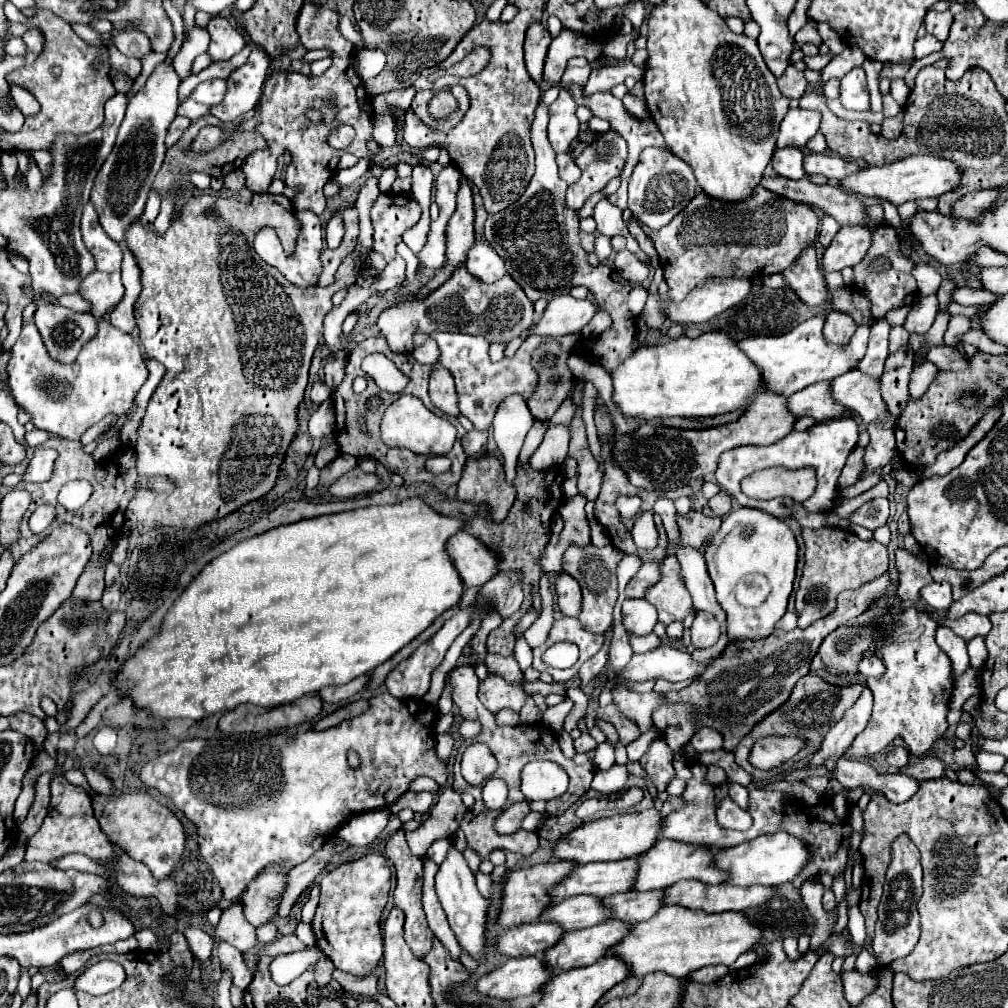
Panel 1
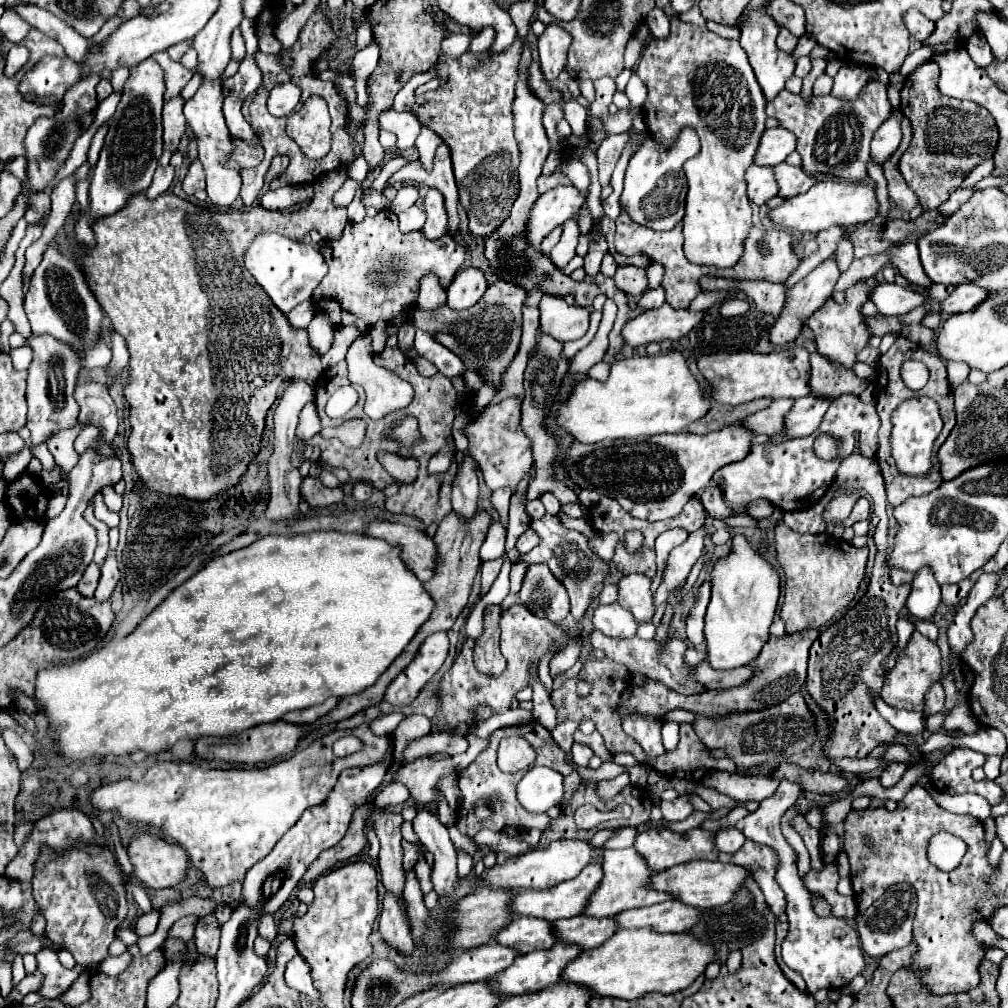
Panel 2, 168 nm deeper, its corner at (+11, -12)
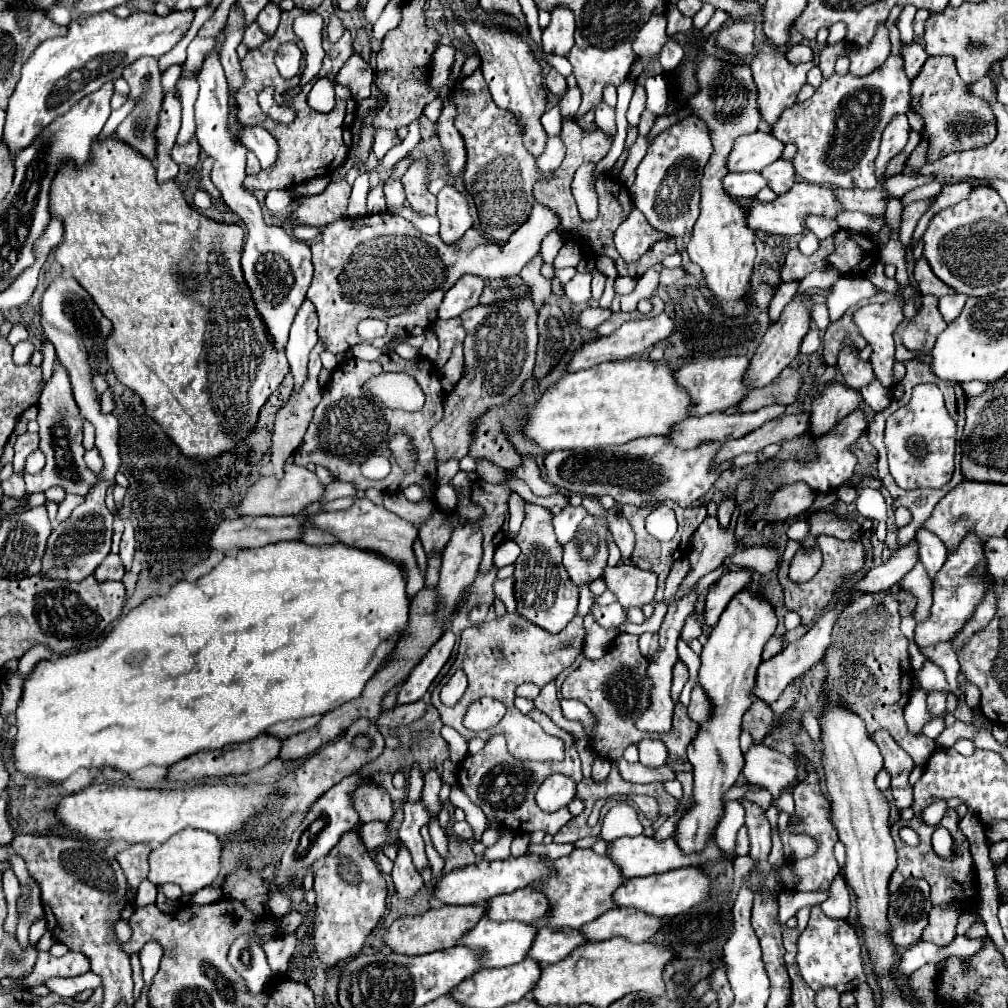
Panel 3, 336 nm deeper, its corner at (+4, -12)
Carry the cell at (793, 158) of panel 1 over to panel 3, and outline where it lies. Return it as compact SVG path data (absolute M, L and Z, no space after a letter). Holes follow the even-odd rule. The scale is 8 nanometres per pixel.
M731 172L723 178L723 186L727 190L727 194L731 198L755 198L757 192L767 186L765 178L757 172L757 174L751 174L751 172Z

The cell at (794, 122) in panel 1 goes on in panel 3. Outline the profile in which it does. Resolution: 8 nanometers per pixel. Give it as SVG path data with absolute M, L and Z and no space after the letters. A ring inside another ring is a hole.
M755 132L735 138L735 146L727 158L729 172L761 172L767 164L781 158L783 142L771 134Z

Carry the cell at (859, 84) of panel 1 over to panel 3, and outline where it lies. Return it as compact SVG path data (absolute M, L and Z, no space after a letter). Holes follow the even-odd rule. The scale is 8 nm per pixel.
M883 22L879 30L875 32L875 38L871 38L871 46L855 46L849 52L851 58L851 74L865 76L871 74L871 70L879 68L883 60L887 60L891 52L891 40L889 40L889 28Z

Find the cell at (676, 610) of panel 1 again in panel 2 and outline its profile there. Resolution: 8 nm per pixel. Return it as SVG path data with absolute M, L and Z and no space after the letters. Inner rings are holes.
M630 574L618 582L618 604L634 614L636 622L652 622L654 596L650 592L652 578L644 574Z

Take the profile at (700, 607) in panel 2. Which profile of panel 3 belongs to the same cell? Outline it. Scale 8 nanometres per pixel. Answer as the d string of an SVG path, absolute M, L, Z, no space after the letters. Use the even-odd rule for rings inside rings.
M745 568L733 570L733 572L725 572L707 592L707 600L705 600L705 624L707 626L715 626L721 612L725 610L727 602L739 594L739 590L747 590L751 588L751 580L753 574Z

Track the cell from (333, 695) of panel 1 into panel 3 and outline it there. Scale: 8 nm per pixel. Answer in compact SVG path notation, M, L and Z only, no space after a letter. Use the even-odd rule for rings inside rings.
M309 716L309 718L301 718L301 720L287 720L287 722L279 722L279 724L271 726L267 732L271 736L277 736L277 738L285 740L285 738L291 738L291 736L303 732L303 730L313 728L319 720L321 720L321 716Z

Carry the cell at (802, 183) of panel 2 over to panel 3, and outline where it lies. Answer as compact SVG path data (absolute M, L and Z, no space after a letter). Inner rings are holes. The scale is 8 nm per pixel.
M777 158L775 162L771 162L771 166L765 166L763 178L767 178L769 188L775 194L785 194L793 184L795 184L795 170L793 164L785 158Z

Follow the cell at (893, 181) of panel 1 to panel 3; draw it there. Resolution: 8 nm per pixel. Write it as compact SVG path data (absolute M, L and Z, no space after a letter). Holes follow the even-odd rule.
M795 182L795 186L787 194L777 196L773 202L761 202L761 200L753 198L745 210L747 210L747 226L751 230L755 230L755 232L763 230L769 234L779 234L779 236L795 236L795 234L805 232L805 218L809 214L821 214L827 218L835 218L835 214L841 212L843 208L837 202L831 186Z

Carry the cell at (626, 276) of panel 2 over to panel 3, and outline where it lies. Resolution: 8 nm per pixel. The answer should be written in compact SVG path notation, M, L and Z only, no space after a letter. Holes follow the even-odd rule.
M665 268L663 272L661 272L661 284L663 286L673 286L679 278L683 278L683 268Z

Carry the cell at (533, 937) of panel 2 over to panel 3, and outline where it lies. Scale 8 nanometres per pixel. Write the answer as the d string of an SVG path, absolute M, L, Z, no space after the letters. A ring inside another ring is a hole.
M481 918L473 930L461 936L461 944L483 952L479 956L481 968L501 968L521 962L535 934L537 930L525 922L491 922L489 918Z

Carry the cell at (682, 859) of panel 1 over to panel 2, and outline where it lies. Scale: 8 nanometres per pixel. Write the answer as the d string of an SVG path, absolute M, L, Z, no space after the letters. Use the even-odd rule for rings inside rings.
M634 848L604 850L602 868L604 868L604 878L602 878L600 886L596 888L596 892L592 894L590 904L584 910L584 914L588 914L588 916L604 918L604 916L620 914L630 908L642 908L642 906L650 906L650 904L668 900L668 894L656 894L656 890L648 890L648 886L644 886L644 882L648 882L648 874L652 874L652 870L648 870L648 864L644 862L644 858L640 858L640 854L636 854Z

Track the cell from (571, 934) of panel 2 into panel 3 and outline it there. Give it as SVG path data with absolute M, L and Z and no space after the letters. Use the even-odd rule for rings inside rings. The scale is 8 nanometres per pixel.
M541 928L527 956L539 964L555 964L563 960L567 954L571 954L581 944L585 944L585 938L577 930Z

